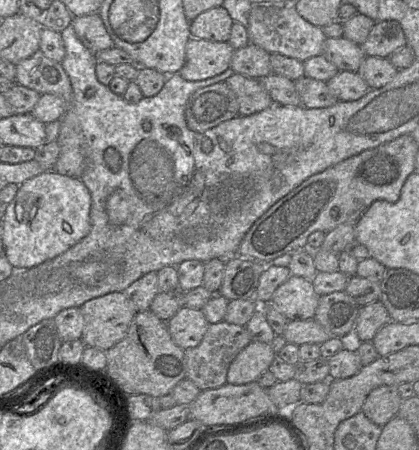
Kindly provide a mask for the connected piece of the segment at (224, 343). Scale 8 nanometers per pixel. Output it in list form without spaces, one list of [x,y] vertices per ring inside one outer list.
[[[226,321],[209,324],[199,345],[184,350],[186,378],[191,380],[201,391],[224,385],[231,362],[251,341],[252,337],[246,326]]]

